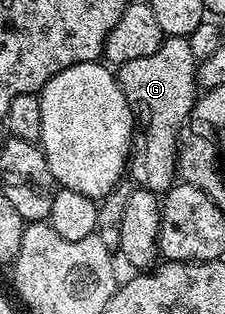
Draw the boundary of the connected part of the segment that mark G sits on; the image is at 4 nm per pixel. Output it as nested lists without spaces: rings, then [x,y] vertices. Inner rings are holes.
[[[170,35],[162,38],[155,53],[122,63],[116,72],[117,82],[129,102],[129,108],[133,110],[135,120],[133,150],[129,152],[127,175],[142,191],[164,193],[178,178],[177,145],[181,130],[188,123],[191,109],[199,98],[198,62],[191,53],[188,38]]]

